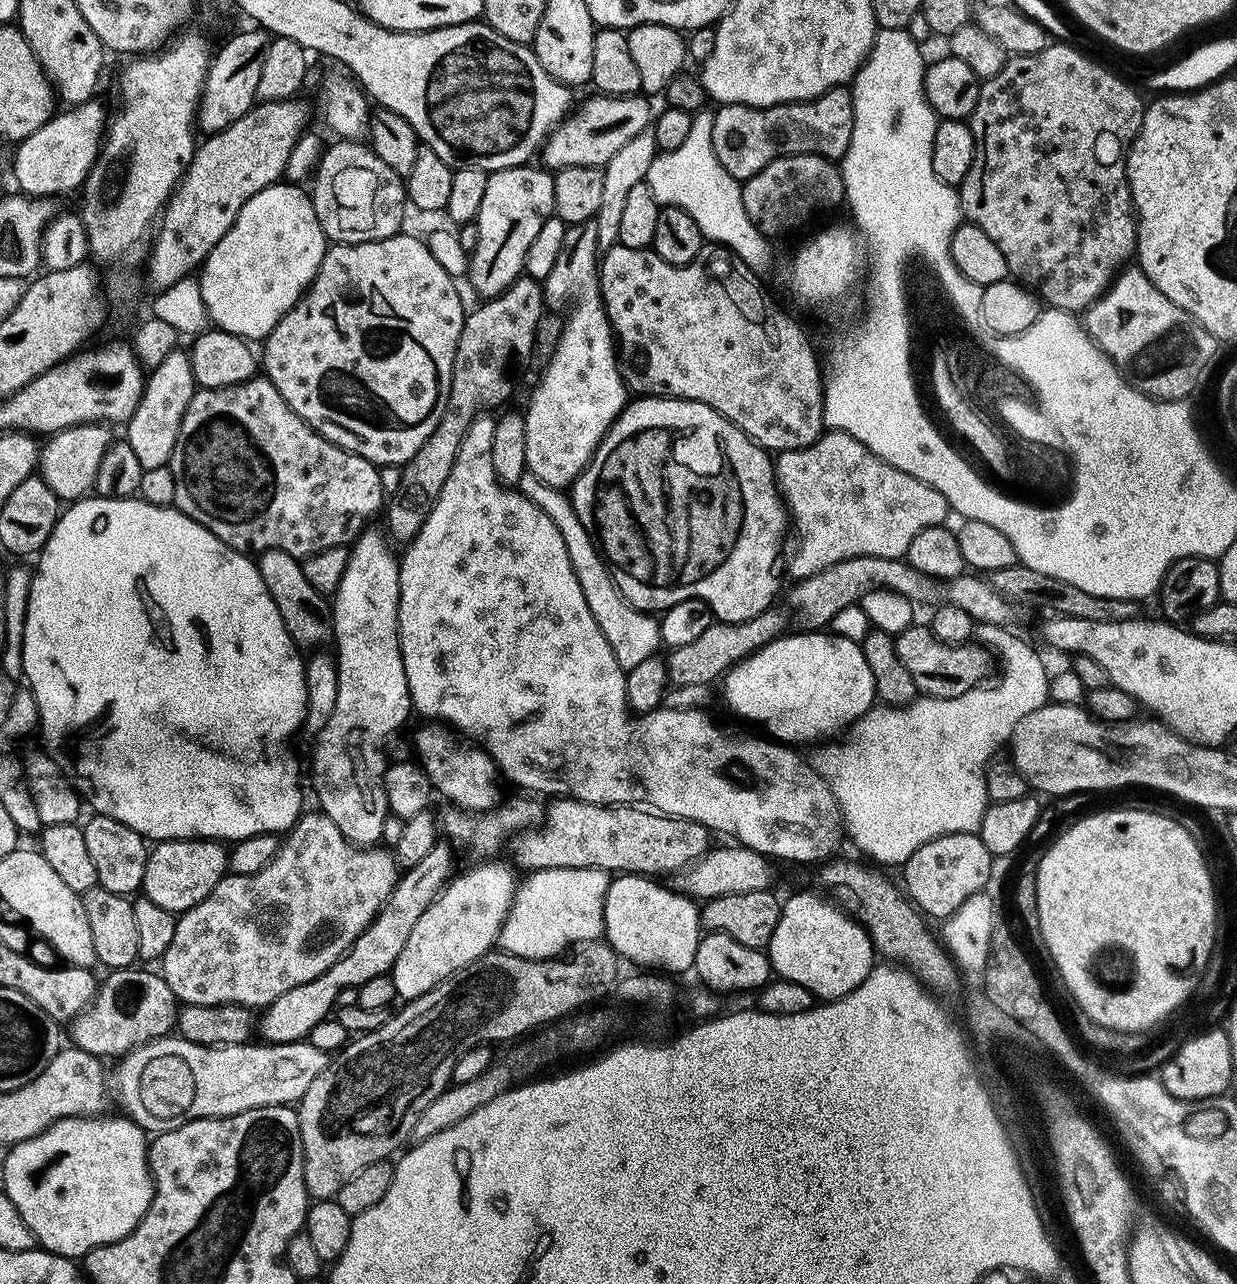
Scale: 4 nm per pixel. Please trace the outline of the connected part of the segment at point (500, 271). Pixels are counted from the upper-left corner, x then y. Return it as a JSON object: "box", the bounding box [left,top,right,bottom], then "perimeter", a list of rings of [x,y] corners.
{"box":[467,166,554,298],"perimeter":[[[537,166],[507,168],[488,173],[486,194],[474,223],[477,226],[477,244],[468,261],[467,283],[472,283],[480,298],[501,296],[524,272],[526,250],[538,235],[538,230],[554,212],[554,175]]]}

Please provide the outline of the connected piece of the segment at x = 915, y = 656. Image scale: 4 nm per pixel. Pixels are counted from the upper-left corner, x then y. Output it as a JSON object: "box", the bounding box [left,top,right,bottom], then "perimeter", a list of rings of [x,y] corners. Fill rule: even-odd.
{"box":[894,622,994,700],"perimeter":[[[913,622],[894,639],[898,659],[901,660],[902,666],[906,666],[906,670],[910,670],[910,678],[914,678],[917,693],[924,696],[949,700],[961,696],[963,692],[969,692],[971,688],[981,687],[991,672],[993,675],[994,656],[987,647],[976,642],[953,647],[936,637],[927,623]]]}

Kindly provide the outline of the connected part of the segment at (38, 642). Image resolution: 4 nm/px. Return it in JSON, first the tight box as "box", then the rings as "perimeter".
{"box":[22,494,307,842],"perimeter":[[[89,494],[82,500],[69,503],[61,511],[50,538],[38,553],[36,562],[36,572],[34,568],[31,573],[30,594],[28,595],[26,614],[24,615],[22,676],[28,679],[27,687],[38,702],[38,714],[40,715],[42,732],[45,732],[54,743],[64,744],[65,750],[72,755],[72,764],[76,767],[76,772],[74,771],[75,779],[82,785],[82,792],[86,797],[87,803],[88,800],[92,803],[91,811],[101,816],[109,816],[126,826],[130,826],[130,830],[134,830],[149,842],[159,842],[161,840],[235,842],[263,832],[284,834],[291,830],[306,808],[306,805],[304,805],[304,792],[300,789],[300,760],[296,757],[295,750],[292,749],[292,739],[295,738],[296,731],[299,728],[301,730],[305,727],[305,716],[307,714],[307,690],[306,678],[304,677],[305,661],[302,656],[300,658],[301,649],[292,640],[285,623],[282,622],[282,616],[278,612],[278,607],[274,604],[274,598],[271,597],[266,588],[266,583],[263,582],[262,574],[259,573],[257,561],[249,558],[245,553],[236,551],[235,548],[226,546],[226,542],[222,542],[217,536],[210,534],[210,530],[206,530],[206,526],[194,522],[194,518],[182,514],[175,506],[154,506],[150,502],[131,496],[98,496]]]}

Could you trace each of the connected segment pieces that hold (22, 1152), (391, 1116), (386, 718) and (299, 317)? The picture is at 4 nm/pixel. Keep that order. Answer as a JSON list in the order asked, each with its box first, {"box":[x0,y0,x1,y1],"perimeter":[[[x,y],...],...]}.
[{"box":[3,1115,154,1258],"perimeter":[[[112,1115],[62,1117],[34,1138],[11,1145],[5,1151],[8,1153],[4,1156],[3,1195],[14,1202],[22,1222],[30,1226],[37,1245],[45,1252],[83,1258],[93,1248],[129,1236],[152,1204],[154,1181],[148,1166],[146,1133],[132,1120]]]},{"box":[298,939,621,1201],"perimeter":[[[603,939],[588,940],[585,944],[577,944],[571,950],[563,953],[562,958],[555,960],[527,960],[503,950],[489,950],[485,956],[478,957],[474,963],[468,964],[462,971],[455,972],[447,980],[442,981],[437,988],[430,989],[417,1000],[407,1001],[403,1005],[404,1009],[397,1016],[393,1015],[380,1029],[349,1039],[348,1043],[329,1059],[326,1070],[322,1070],[322,1074],[318,1074],[318,1078],[314,1078],[314,1082],[310,1082],[310,1090],[306,1090],[304,1097],[298,1101],[302,1150],[304,1151],[304,1177],[309,1197],[313,1201],[333,1199],[338,1194],[338,1190],[342,1190],[342,1186],[346,1186],[346,1182],[350,1182],[350,1178],[354,1178],[354,1174],[358,1174],[358,1170],[370,1166],[370,1162],[389,1159],[393,1155],[391,1152],[399,1153],[409,1143],[414,1130],[414,1122],[418,1122],[422,1110],[426,1110],[426,1106],[430,1106],[430,1102],[434,1102],[434,1098],[438,1098],[438,1094],[445,1092],[452,1084],[452,1071],[455,1063],[467,1051],[476,1045],[495,1045],[495,1040],[512,1040],[515,1036],[530,1031],[531,1028],[552,1024],[555,1020],[560,1020],[563,1016],[568,1016],[571,1012],[576,1012],[579,1008],[584,1008],[587,1004],[602,999],[611,990],[612,983],[616,980],[616,971],[620,968],[619,963],[621,964],[621,961],[618,959],[616,951]]]},{"box":[318,530,413,846],"perimeter":[[[365,530],[356,537],[348,553],[346,572],[342,574],[342,582],[337,586],[330,600],[330,632],[334,640],[336,636],[334,659],[337,668],[338,696],[334,705],[333,717],[330,718],[322,733],[322,739],[324,739],[324,785],[320,788],[320,804],[318,804],[318,808],[319,811],[328,815],[330,822],[334,822],[334,826],[338,826],[338,830],[342,830],[342,834],[349,842],[357,846],[376,846],[381,843],[380,835],[382,834],[384,819],[390,814],[388,807],[388,771],[390,769],[388,747],[391,746],[392,739],[399,734],[400,727],[407,722],[408,712],[413,711],[412,696],[408,693],[406,670],[400,653],[400,560],[398,556],[392,553],[393,545],[390,543],[389,537],[383,531],[380,532]]]},{"box":[262,234,466,466],"perimeter":[[[401,234],[382,238],[374,242],[362,242],[361,244],[337,244],[333,243],[325,251],[322,262],[316,271],[316,277],[301,296],[295,306],[289,310],[274,326],[274,330],[263,341],[264,356],[262,352],[262,372],[270,382],[286,398],[290,410],[298,414],[313,428],[315,432],[320,432],[330,442],[334,442],[339,448],[344,448],[348,452],[358,454],[366,458],[371,464],[399,465],[402,466],[418,450],[422,450],[422,442],[434,434],[434,426],[442,418],[446,410],[446,402],[450,394],[452,385],[452,363],[454,354],[458,346],[458,338],[462,334],[462,326],[466,315],[466,307],[460,301],[460,292],[456,289],[457,281],[434,259],[434,254],[430,254],[427,243],[416,236]]]}]

